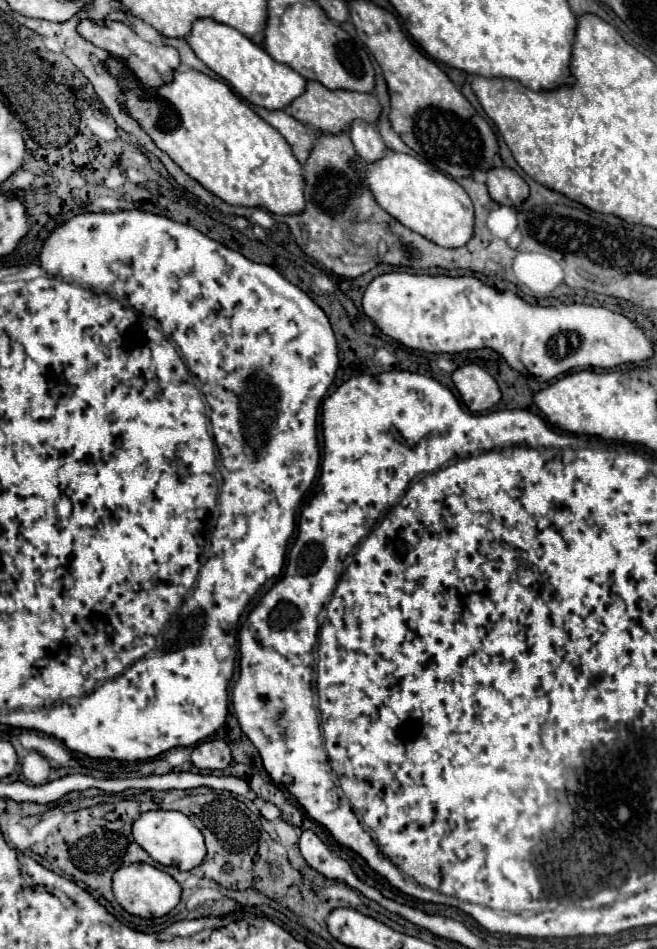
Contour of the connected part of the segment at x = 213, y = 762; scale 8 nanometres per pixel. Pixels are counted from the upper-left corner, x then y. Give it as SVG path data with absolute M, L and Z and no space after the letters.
M224 740L202 742L192 750L192 764L198 770L224 770L228 768L232 756Z

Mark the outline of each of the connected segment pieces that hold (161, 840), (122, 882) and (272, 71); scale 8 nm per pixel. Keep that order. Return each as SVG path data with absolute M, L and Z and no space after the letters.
M164 810L146 812L134 822L132 834L134 834L134 840L162 866L176 866L186 872L204 862L204 856L206 856L204 836L182 812L164 812Z
M150 864L122 866L114 874L114 898L128 914L134 914L140 918L166 916L180 902L180 892L182 892L180 884L170 874L166 874L164 870L158 870Z
M210 18L196 20L186 42L194 50L194 54L214 74L224 78L234 88L234 92L250 104L256 104L268 110L282 110L282 108L288 108L294 98L306 92L306 80L298 72L294 72L284 64L278 64L272 56L268 56L264 50L252 44L246 36L242 36L238 30L226 24L218 24Z

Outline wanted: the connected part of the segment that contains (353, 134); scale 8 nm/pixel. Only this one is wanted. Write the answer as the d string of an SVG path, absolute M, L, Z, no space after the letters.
M356 120L350 126L350 138L354 142L354 148L356 148L358 156L360 156L360 160L366 162L366 164L378 162L388 152L388 148L386 148L380 132L376 130L376 126L366 124L362 120Z

